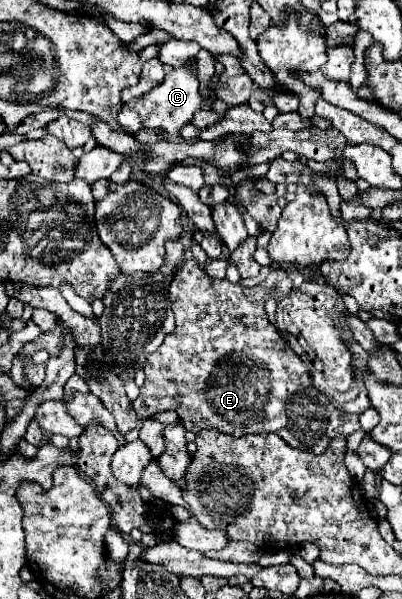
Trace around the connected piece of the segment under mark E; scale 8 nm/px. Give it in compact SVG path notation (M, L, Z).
M184 259L170 283L170 299L172 299L172 309L174 309L174 315L176 315L176 329L174 333L166 335L164 343L148 355L146 363L144 363L144 373L146 373L146 381L140 389L140 395L138 399L134 401L134 409L136 413L142 417L142 419L148 419L150 415L154 413L160 413L160 411L168 411L168 409L174 409L180 417L182 417L182 425L186 431L192 431L192 433L200 433L202 429L210 429L210 427L216 427L224 433L230 433L234 437L242 437L242 435L250 435L250 433L276 433L280 435L290 447L296 447L296 449L302 449L302 451L310 451L310 453L324 453L324 449L328 447L328 443L336 437L336 435L350 435L354 431L360 429L360 423L358 423L358 415L352 415L352 413L344 413L344 411L338 411L332 407L332 403L312 385L312 379L310 379L310 373L306 367L298 367L296 363L296 355L290 351L290 347L286 345L286 341L278 335L276 327L268 321L268 315L266 315L266 299L270 296L276 296L277 301L285 297L292 289L292 281L286 277L284 269L276 269L271 271L270 275L260 285L254 285L254 287L242 287L242 285L234 285L226 279L212 279L204 273L204 269L194 261L194 259Z

